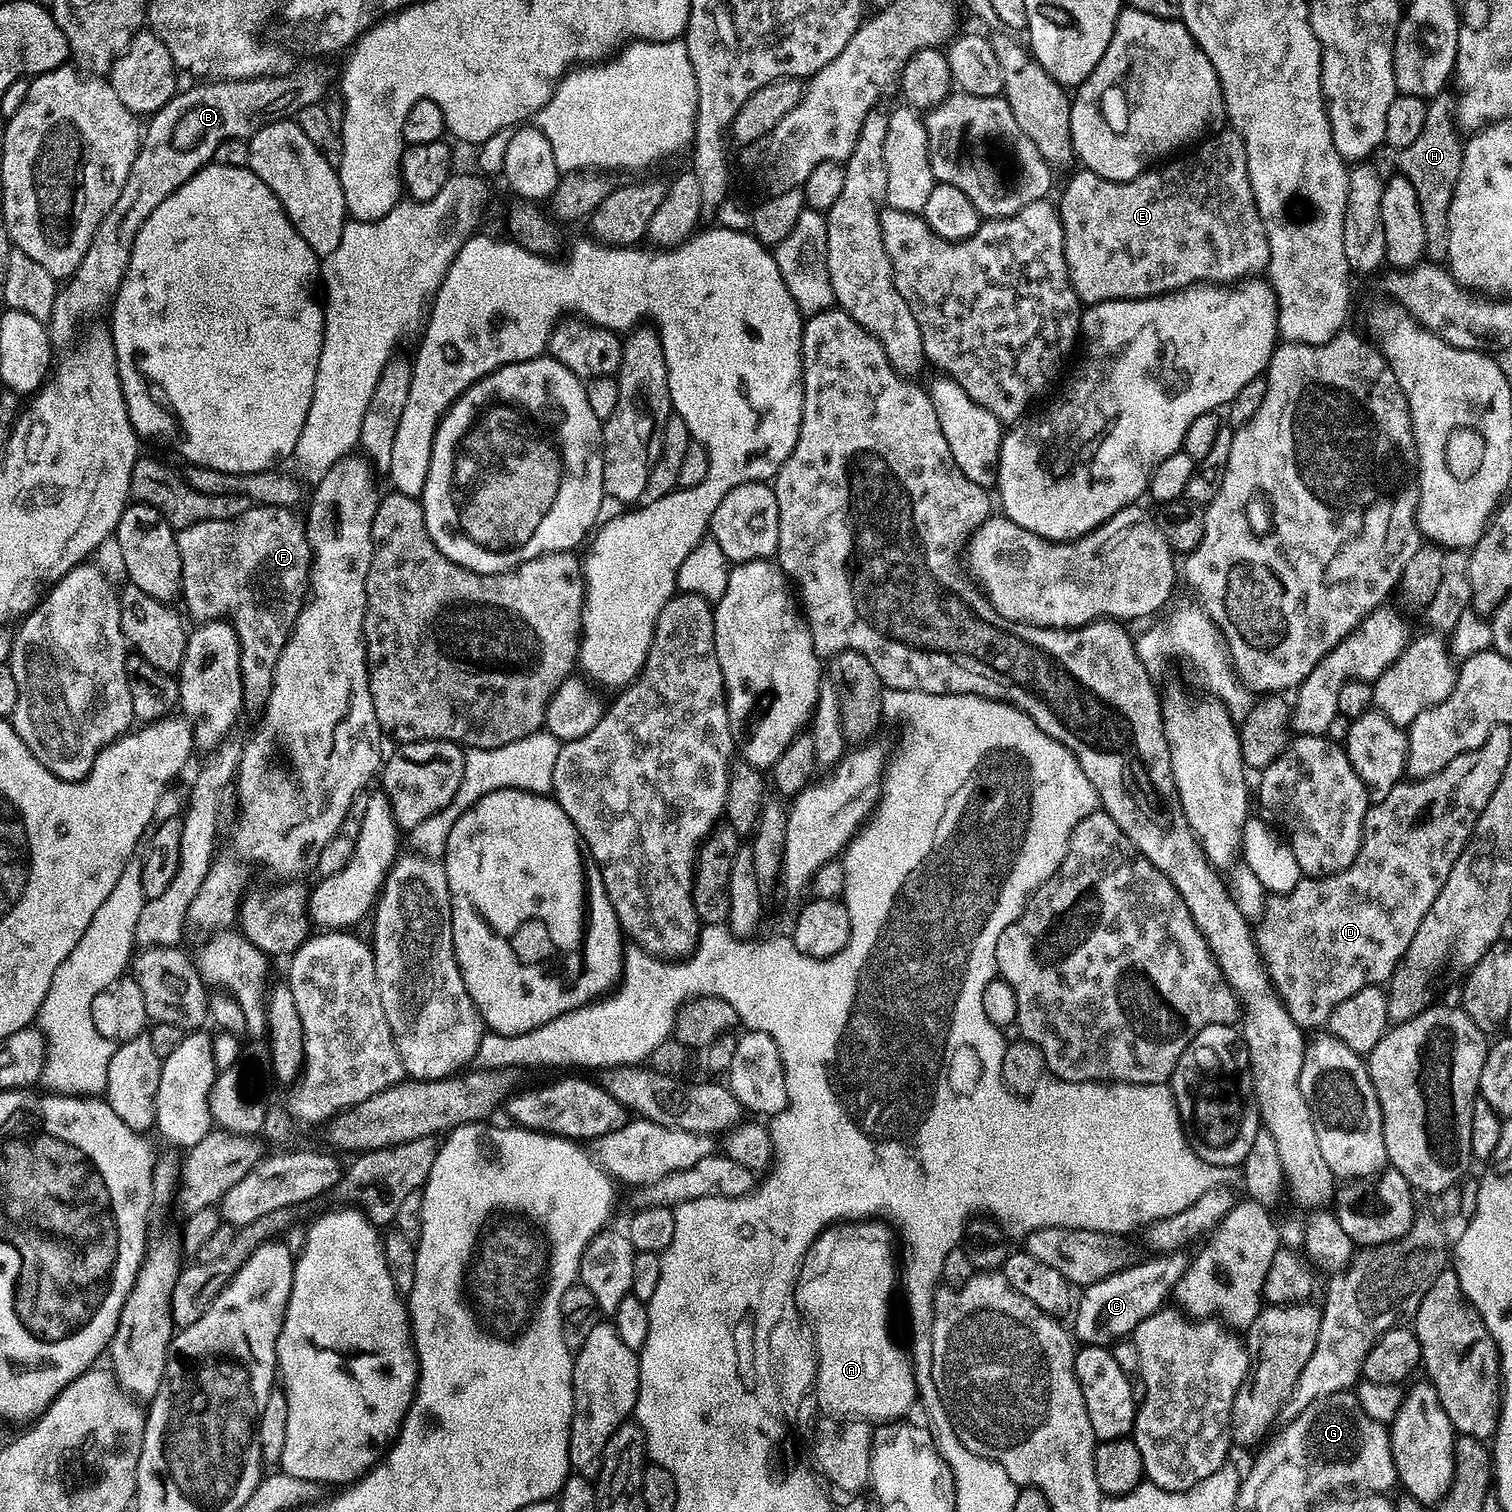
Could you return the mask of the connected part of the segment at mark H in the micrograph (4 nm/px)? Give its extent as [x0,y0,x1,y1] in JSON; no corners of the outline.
[1395,90,1464,262]

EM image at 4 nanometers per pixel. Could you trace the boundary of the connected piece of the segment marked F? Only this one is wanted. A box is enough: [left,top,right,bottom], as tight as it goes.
[176,504,312,709]

